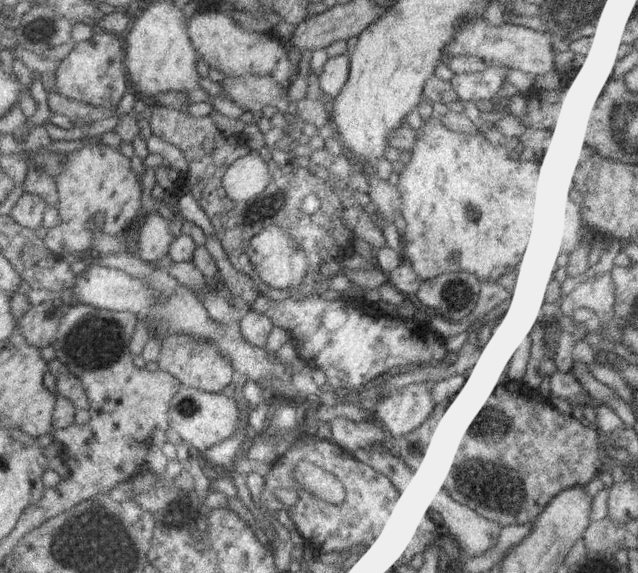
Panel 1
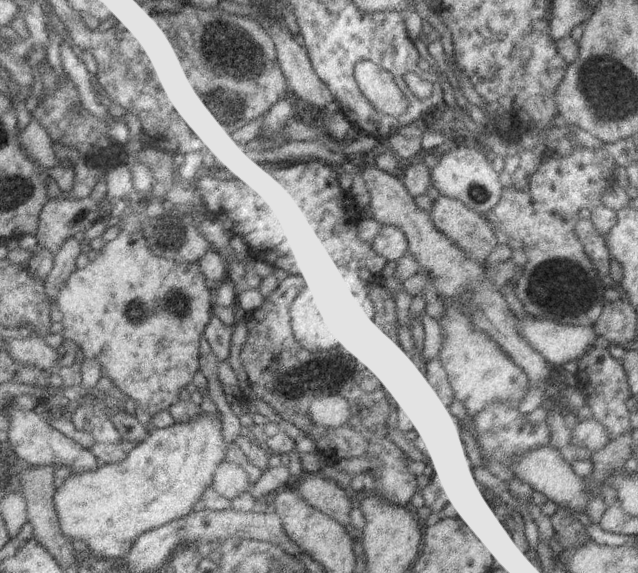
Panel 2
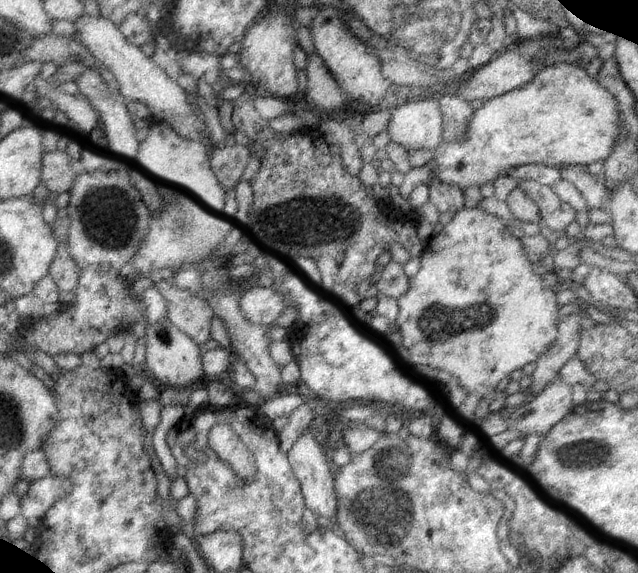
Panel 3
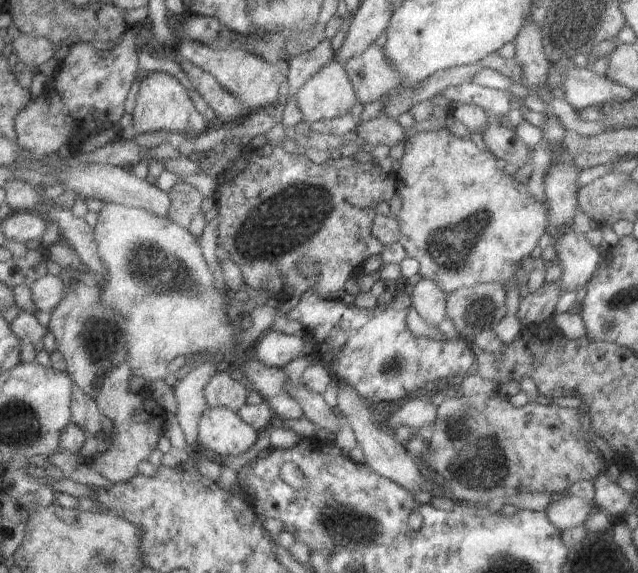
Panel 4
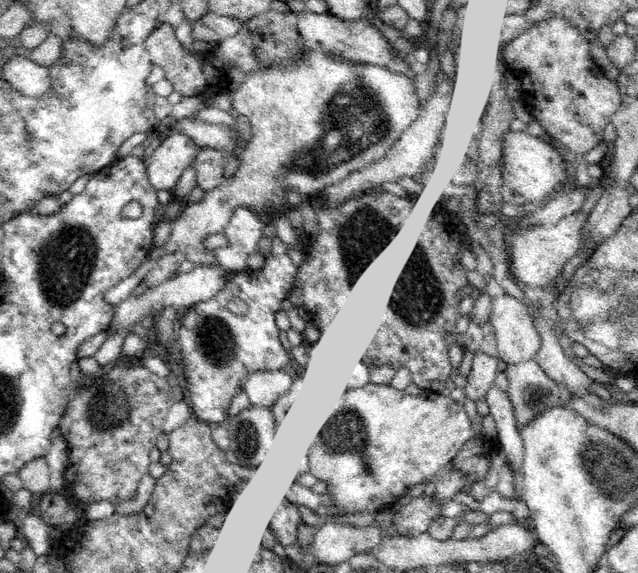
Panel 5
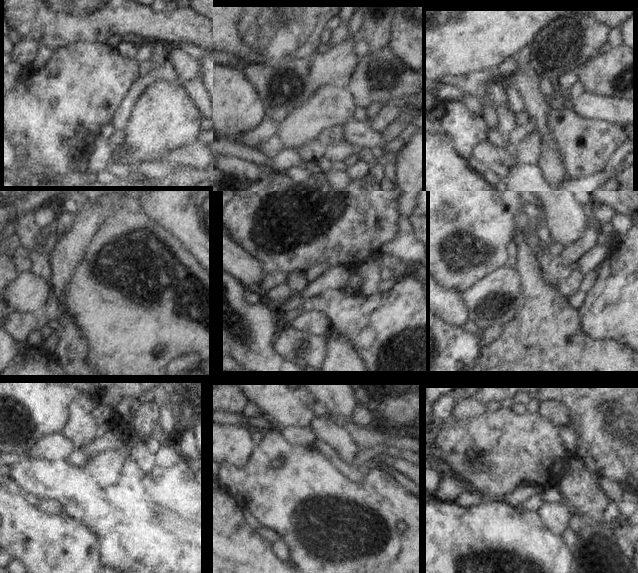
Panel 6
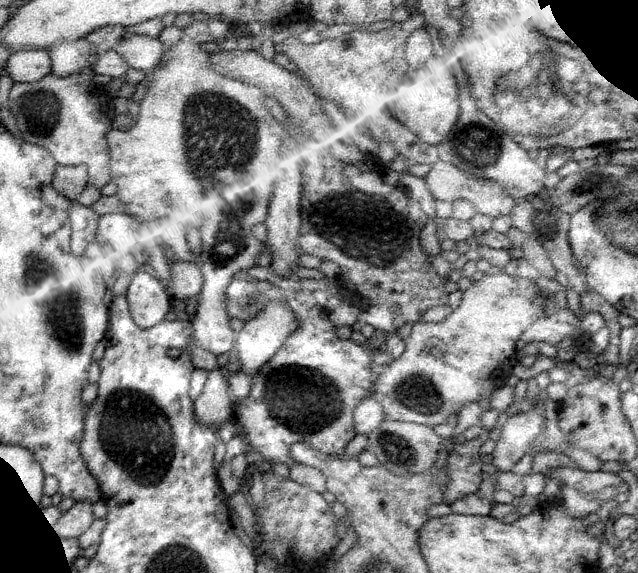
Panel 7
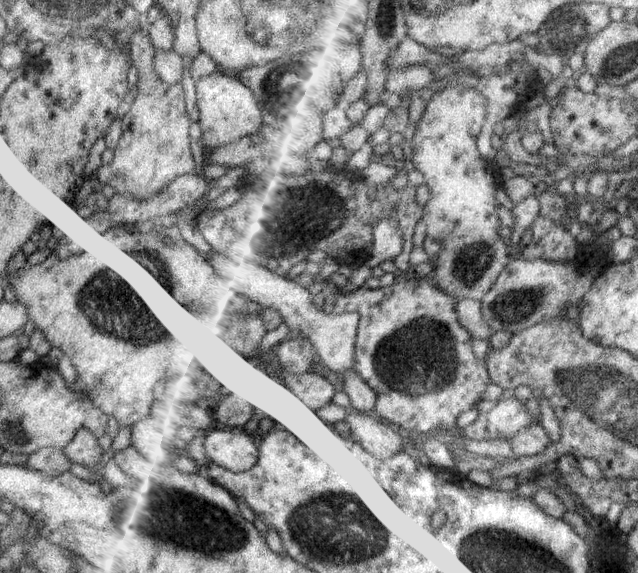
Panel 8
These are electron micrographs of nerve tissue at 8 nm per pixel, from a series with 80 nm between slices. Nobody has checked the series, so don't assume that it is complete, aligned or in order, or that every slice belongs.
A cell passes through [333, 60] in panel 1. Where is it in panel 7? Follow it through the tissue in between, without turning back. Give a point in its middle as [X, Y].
[446, 183]

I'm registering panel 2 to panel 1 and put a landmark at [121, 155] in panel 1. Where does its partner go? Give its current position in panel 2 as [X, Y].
[476, 457]

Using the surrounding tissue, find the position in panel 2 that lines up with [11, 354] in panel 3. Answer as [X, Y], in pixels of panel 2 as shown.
[621, 148]

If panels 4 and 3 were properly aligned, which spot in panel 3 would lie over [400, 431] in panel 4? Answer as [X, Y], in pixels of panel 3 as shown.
[331, 440]

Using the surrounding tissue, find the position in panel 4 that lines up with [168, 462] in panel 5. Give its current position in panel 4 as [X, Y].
[523, 386]

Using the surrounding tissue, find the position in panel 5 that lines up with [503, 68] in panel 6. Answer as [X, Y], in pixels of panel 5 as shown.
[522, 521]

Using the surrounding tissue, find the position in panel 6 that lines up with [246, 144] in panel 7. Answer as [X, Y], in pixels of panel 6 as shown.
[156, 256]

